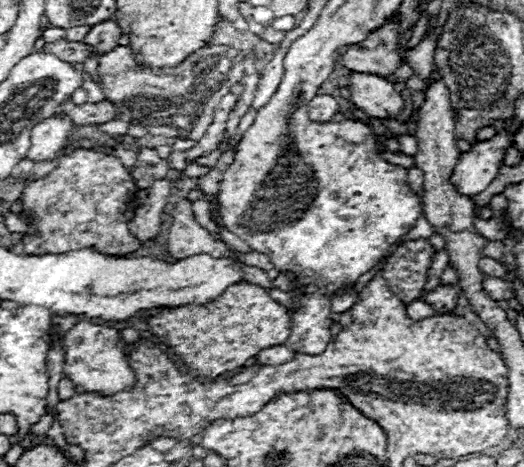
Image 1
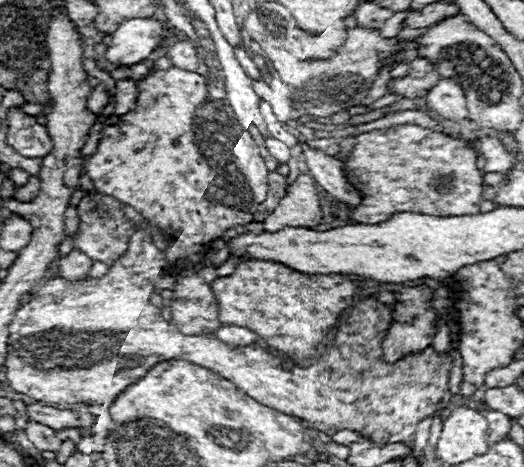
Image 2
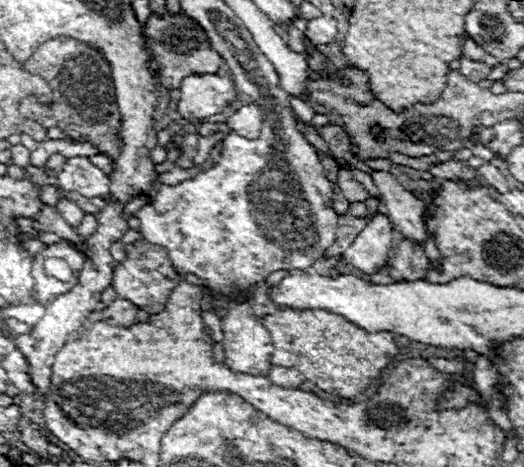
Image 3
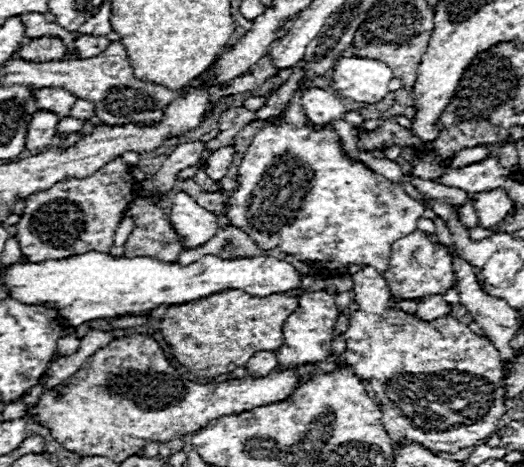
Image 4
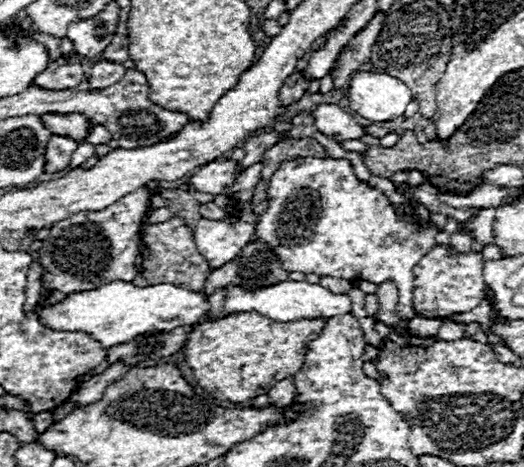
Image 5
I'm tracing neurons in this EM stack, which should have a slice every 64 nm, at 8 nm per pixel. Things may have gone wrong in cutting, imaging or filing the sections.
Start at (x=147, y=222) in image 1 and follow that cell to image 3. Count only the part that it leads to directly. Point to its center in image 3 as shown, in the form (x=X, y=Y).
(x=406, y=212)

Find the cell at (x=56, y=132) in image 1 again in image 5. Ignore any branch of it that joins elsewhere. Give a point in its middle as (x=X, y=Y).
(x=59, y=152)

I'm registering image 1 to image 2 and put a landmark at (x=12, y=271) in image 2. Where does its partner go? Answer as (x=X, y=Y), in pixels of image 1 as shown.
(x=501, y=306)

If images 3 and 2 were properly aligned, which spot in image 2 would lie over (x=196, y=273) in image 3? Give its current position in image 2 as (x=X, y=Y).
(x=151, y=215)

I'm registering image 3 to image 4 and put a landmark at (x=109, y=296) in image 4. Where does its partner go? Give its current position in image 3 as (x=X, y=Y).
(x=447, y=324)

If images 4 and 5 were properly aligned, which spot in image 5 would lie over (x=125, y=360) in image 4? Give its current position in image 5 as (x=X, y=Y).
(x=149, y=386)

